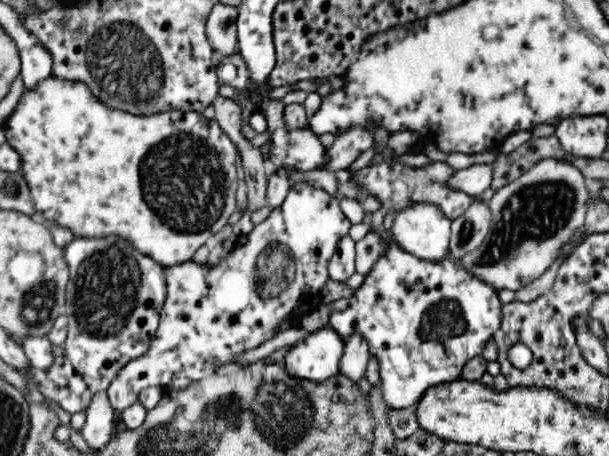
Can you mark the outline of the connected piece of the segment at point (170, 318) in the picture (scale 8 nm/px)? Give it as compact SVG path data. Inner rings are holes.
M299 181L292 183L283 205L273 210L263 222L255 225L249 234L243 235L240 238L240 243L229 252L227 258L222 258L218 265L208 265L207 263L199 264L195 263L193 260L189 260L189 262L183 262L183 264L163 267L165 282L167 283L167 298L165 298L163 308L161 308L160 322L157 332L155 332L156 336L152 341L151 347L149 347L149 352L141 356L141 358L137 358L123 366L114 380L111 381L111 384L109 384L106 393L108 394L110 405L120 413L134 402L139 401L139 392L141 392L143 388L147 388L147 386L158 384L163 392L168 392L171 389L184 389L186 386L189 386L193 380L199 380L201 376L207 376L207 374L215 372L215 366L223 366L223 364L227 364L228 362L235 363L234 360L238 354L258 347L267 340L273 339L277 336L275 333L277 324L289 316L289 314L292 314L295 318L301 318L305 312L313 310L314 306L321 303L321 288L325 286L326 280L330 278L330 274L328 273L328 262L333 256L337 243L343 236L348 234L351 225L351 221L344 215L337 200L333 200L330 195L324 194L320 188L314 187L311 183Z

